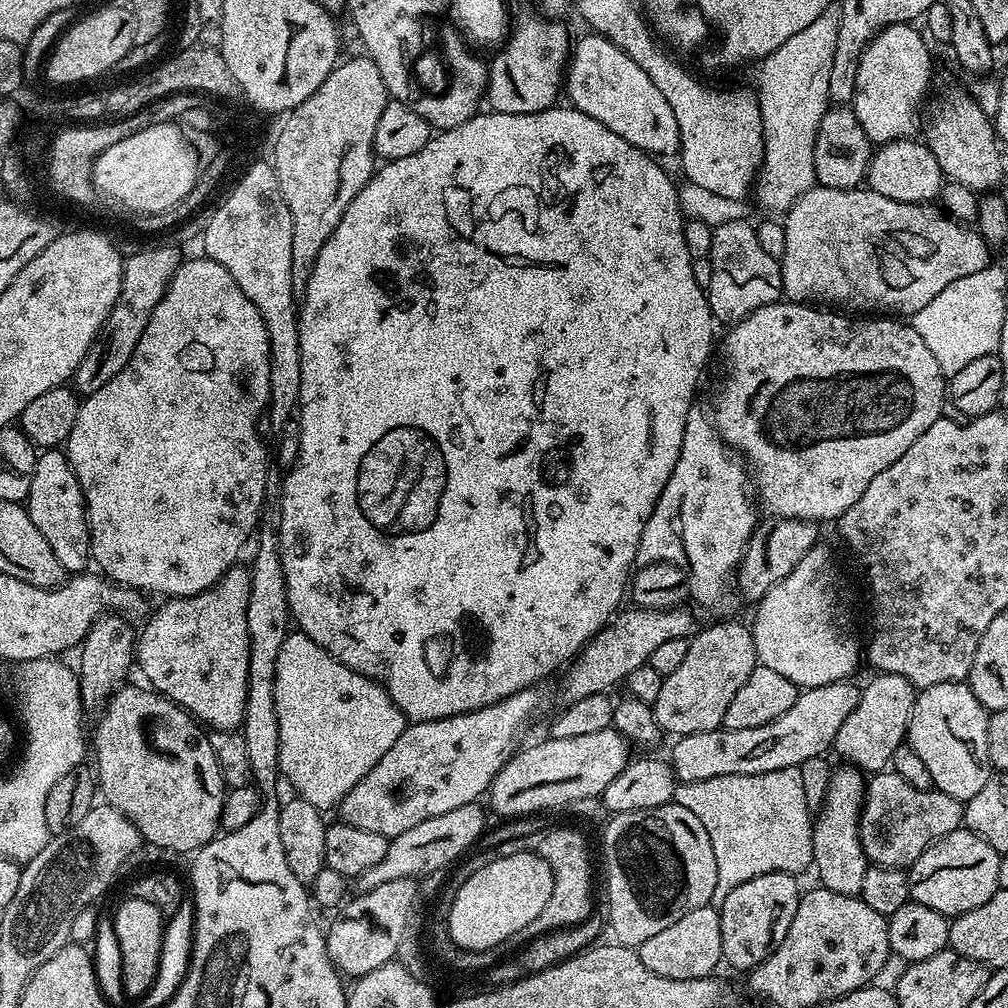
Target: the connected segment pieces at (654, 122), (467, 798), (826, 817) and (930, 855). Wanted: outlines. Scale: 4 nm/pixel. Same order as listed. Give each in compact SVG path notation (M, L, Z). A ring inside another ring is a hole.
M587 35L577 44L575 41L566 69L566 96L572 99L571 107L594 118L594 122L602 122L606 130L614 130L618 138L626 138L630 146L653 158L675 157L680 151L680 135L666 97L654 87L638 62L630 59L630 54L618 50L604 36Z
M530 687L518 694L510 694L510 698L506 698L502 702L494 702L490 706L480 707L473 712L456 714L441 720L417 720L409 723L405 727L404 733L398 738L398 742L394 742L394 746L390 746L390 750L386 750L386 754L382 754L382 758L366 773L362 778L362 782L358 782L358 786L354 786L354 790L350 790L350 794L346 794L344 801L338 805L339 819L358 830L370 830L374 834L382 834L391 838L402 834L402 830L410 830L413 826L418 826L418 822L426 822L426 818L438 818L438 814L446 814L446 810L458 810L458 806L477 803L491 788L492 779L498 774L498 770L502 770L502 766L506 766L508 759L517 751L518 745L521 743L521 741L519 742L520 735L527 730L528 723L532 720L532 715L539 710L540 696L536 691L535 687Z
M840 766L830 778L830 790L826 790L824 804L818 809L812 829L812 864L816 868L819 883L834 894L859 896L862 878L870 866L860 841L860 811L864 809L866 776L858 768Z
M961 826L956 831L946 834L940 840L936 840L929 846L912 867L907 869L908 895L915 903L922 906L930 906L930 910L938 910L938 914L949 918L955 918L966 914L966 910L974 910L982 906L982 902L990 902L990 898L1000 888L998 882L998 866L1000 865L1001 853L990 846L982 838L978 838L973 832Z

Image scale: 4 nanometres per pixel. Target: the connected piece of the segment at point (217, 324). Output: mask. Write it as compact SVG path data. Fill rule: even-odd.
M207 258L199 259L185 259L181 263L180 269L174 274L174 278L162 298L162 302L158 302L158 306L154 306L154 314L150 314L150 322L146 322L146 326L142 330L142 338L138 338L138 346L134 346L134 354L130 354L130 362L126 362L126 366L122 366L122 370L118 370L118 374L114 374L114 378L110 378L110 382L106 382L106 386L102 386L102 390L94 390L94 394L83 397L80 409L76 412L74 430L70 430L66 441L68 461L78 478L78 486L82 486L84 509L88 515L90 546L92 547L91 559L94 561L94 564L101 568L97 569L114 584L125 588L135 588L136 591L145 594L161 592L161 597L164 598L193 596L199 592L204 592L210 586L217 584L232 569L239 561L236 559L239 558L240 551L244 548L244 543L251 538L252 531L254 531L253 536L257 531L256 523L260 520L260 511L264 508L264 495L268 492L268 456L270 460L270 452L269 449L268 452L264 449L264 444L260 441L259 434L256 433L256 427L260 424L260 415L263 417L268 407L268 395L270 394L270 342L266 334L266 322L262 322L262 314L258 314L258 306L254 306L254 302L250 302L250 298L246 298L246 294L242 294L242 290L238 290L238 282L234 282L234 278L230 278L230 274L222 266L218 266L218 262Z

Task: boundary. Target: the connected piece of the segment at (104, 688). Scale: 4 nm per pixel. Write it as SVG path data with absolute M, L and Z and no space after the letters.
M105 614L94 621L82 645L84 653L78 663L80 697L85 709L103 709L109 696L125 683L128 671L134 668L134 649L138 632L129 621L119 614Z

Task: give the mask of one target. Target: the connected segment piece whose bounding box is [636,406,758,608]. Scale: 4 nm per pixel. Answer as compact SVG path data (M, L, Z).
M693 406L686 418L682 450L678 454L678 462L674 462L674 474L670 474L646 522L646 530L642 530L642 538L636 551L636 564L643 566L666 562L681 565L687 579L694 585L694 600L696 596L697 602L704 608L718 607L728 596L728 584L730 588L734 573L744 558L752 531L758 523L757 505L754 500L752 505L752 500L744 489L747 480L749 483L750 472L745 461L739 455L733 454L728 445L721 440L713 417L709 413L707 416L700 406Z

